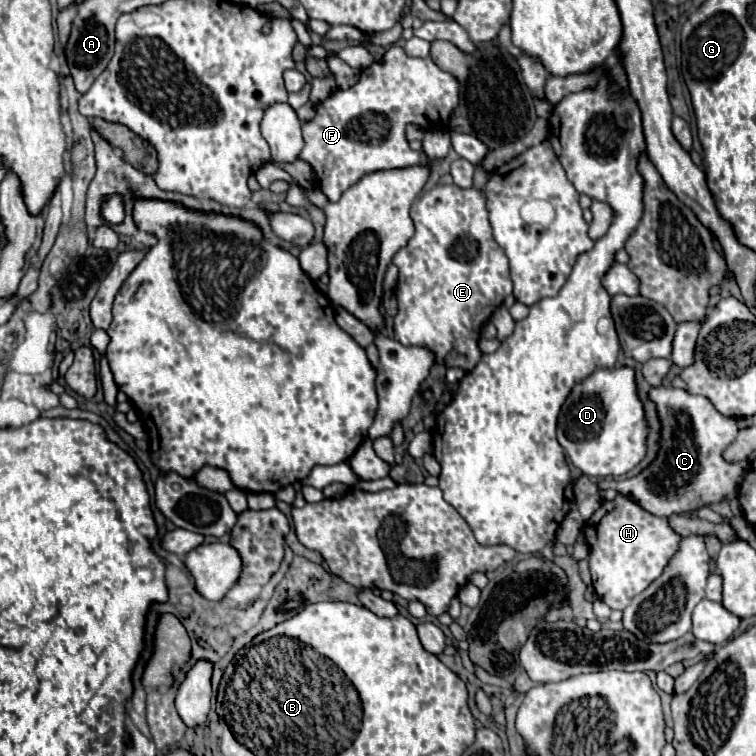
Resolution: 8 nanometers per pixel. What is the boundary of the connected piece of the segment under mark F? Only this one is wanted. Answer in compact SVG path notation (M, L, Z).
M390 46L380 62L372 62L368 68L360 72L360 80L346 88L332 92L324 102L316 106L316 116L310 122L302 124L304 134L304 150L300 158L306 160L314 172L318 184L322 184L322 192L328 200L340 200L342 192L348 190L354 182L358 182L364 174L376 170L390 170L390 168L404 168L426 162L422 152L414 152L408 146L404 130L408 124L418 124L424 130L432 128L446 128L450 118L450 108L454 110L460 102L460 82L450 74L444 72L436 62L428 58L412 58L406 54L402 46Z

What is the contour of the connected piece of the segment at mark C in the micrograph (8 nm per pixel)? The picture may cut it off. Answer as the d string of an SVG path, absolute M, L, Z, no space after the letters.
M652 388L650 398L658 404L658 414L662 420L658 458L638 476L622 482L618 480L614 490L630 496L644 510L656 516L682 514L684 510L696 506L708 506L722 498L734 498L748 468L746 460L728 464L722 458L722 450L736 438L736 420L720 414L706 396L694 396L678 388Z

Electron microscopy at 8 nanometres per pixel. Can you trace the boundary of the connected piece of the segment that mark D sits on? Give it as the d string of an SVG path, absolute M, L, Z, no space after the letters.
M598 368L578 382L558 416L558 442L572 464L590 478L624 476L646 456L648 420L638 396L634 368Z

